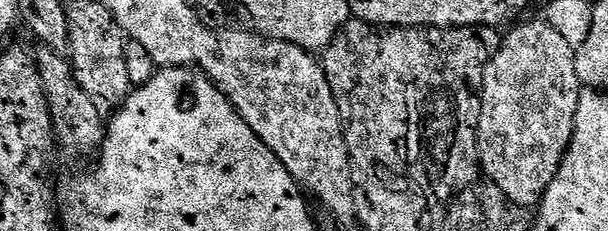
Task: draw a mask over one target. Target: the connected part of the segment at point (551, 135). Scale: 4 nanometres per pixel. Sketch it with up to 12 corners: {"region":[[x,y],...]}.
{"region":[[541,18],[479,81],[480,171],[529,210],[579,124],[577,53]]}

